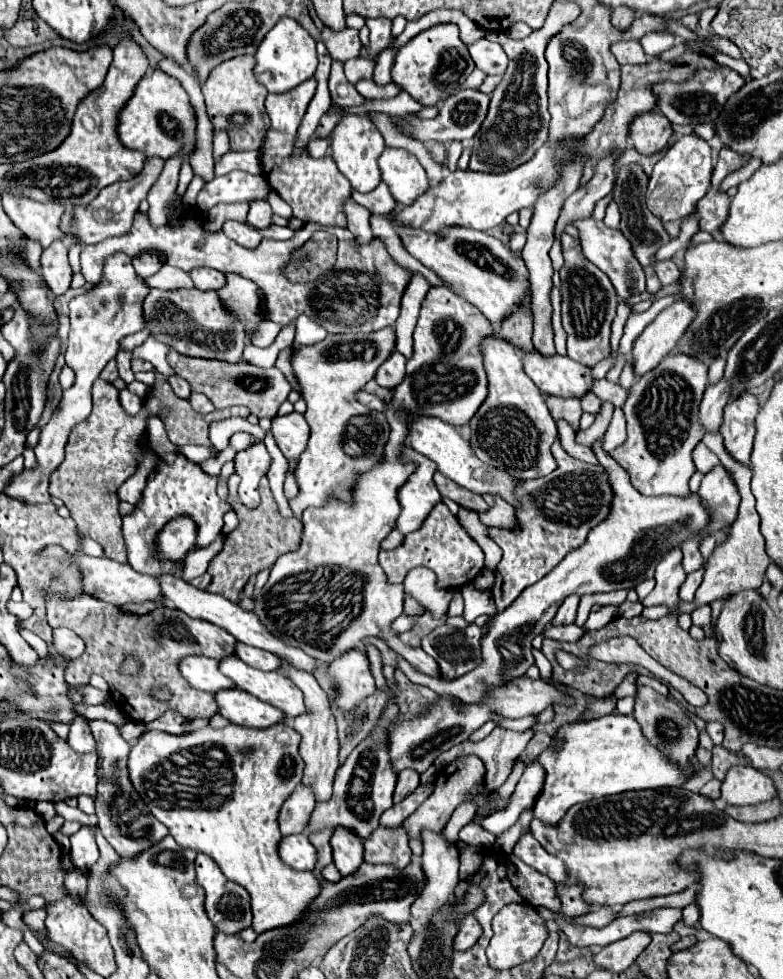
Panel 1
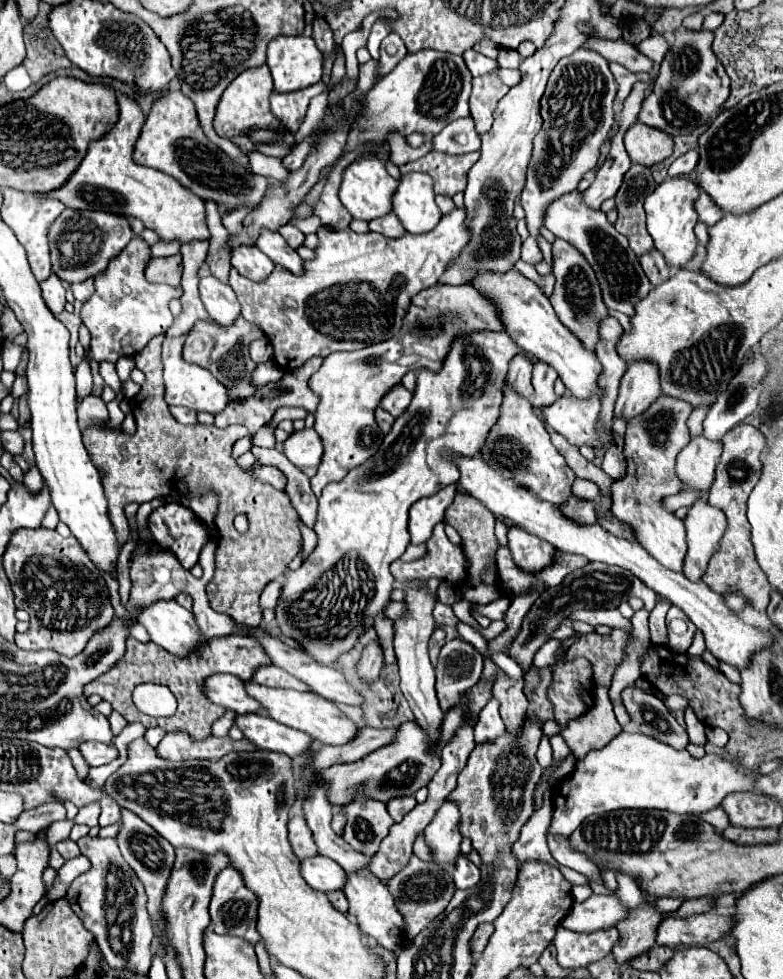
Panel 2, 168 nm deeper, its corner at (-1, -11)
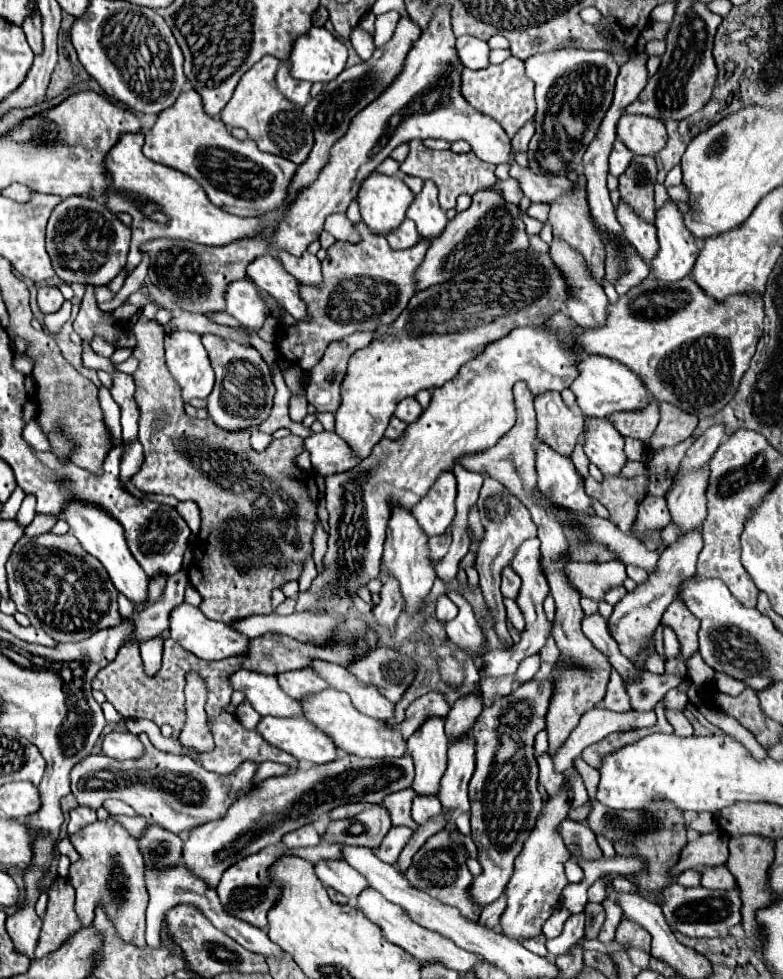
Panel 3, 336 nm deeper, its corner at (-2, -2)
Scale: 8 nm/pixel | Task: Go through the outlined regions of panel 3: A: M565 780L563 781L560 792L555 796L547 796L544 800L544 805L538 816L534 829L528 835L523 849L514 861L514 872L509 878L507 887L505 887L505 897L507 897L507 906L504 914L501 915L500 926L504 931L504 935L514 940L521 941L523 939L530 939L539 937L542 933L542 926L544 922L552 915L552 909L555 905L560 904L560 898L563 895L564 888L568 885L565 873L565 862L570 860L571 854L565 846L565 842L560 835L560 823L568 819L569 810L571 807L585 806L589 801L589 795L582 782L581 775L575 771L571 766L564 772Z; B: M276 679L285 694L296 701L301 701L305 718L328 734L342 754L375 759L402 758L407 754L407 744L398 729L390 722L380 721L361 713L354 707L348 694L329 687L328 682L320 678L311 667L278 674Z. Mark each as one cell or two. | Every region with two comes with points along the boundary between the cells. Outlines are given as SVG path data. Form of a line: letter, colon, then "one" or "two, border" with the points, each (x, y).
A: two, border (565, 779), (568, 780), (572, 790), (571, 806)
B: two, border (328, 686), (326, 689), (311, 693), (300, 700)

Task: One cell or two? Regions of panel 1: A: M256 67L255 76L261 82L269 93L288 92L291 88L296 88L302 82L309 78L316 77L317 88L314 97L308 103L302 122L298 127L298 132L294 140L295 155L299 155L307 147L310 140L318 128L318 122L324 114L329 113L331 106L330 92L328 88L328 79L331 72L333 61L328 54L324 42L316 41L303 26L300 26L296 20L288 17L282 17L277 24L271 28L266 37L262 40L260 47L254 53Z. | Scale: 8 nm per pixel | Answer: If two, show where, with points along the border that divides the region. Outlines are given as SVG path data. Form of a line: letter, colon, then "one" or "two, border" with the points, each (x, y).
A: two, border (317, 41), (316, 55), (318, 63), (313, 74), (314, 76)

